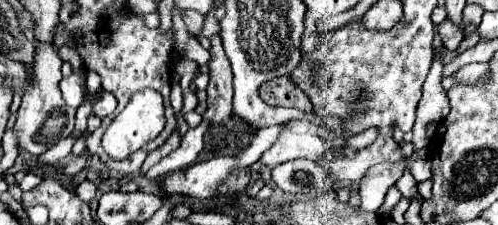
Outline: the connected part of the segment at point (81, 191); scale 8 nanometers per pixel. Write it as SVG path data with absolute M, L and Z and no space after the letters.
M83 181L83 183L77 187L75 193L77 193L81 199L85 199L85 203L89 203L89 201L95 199L95 185L93 185L91 181Z

